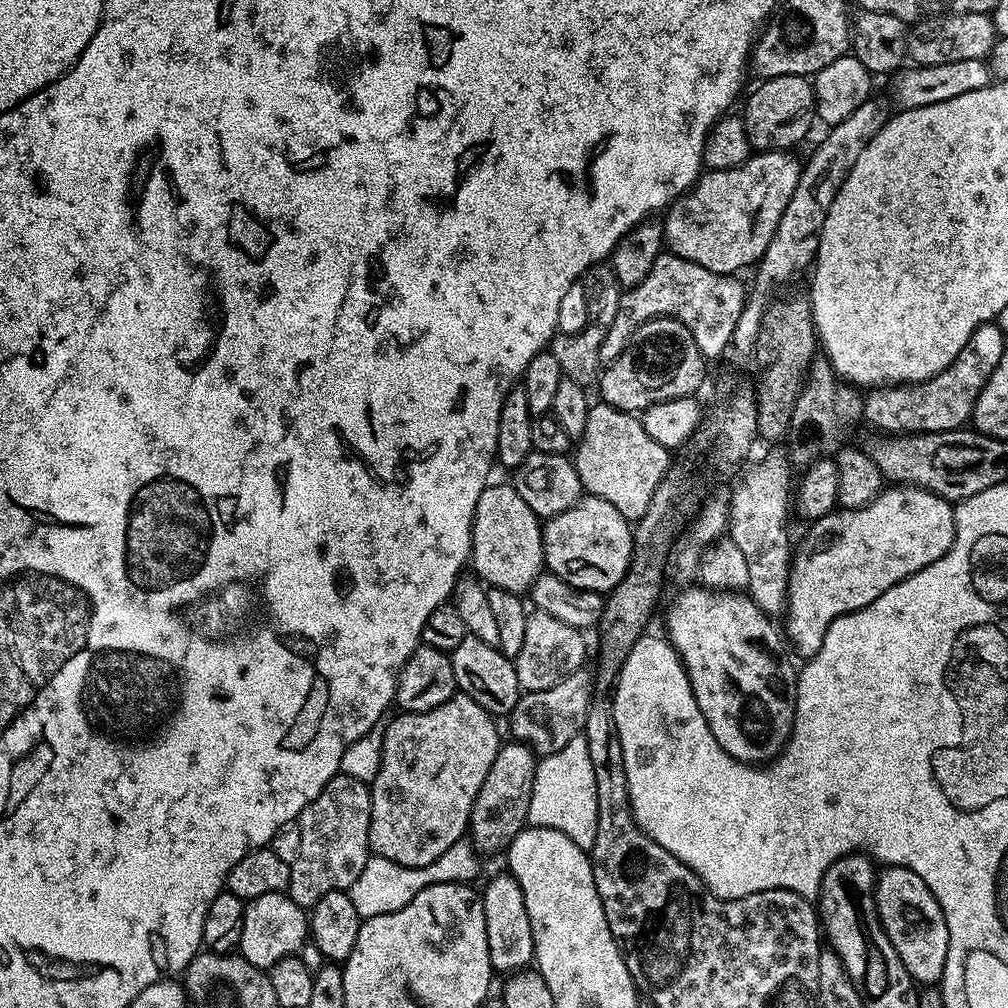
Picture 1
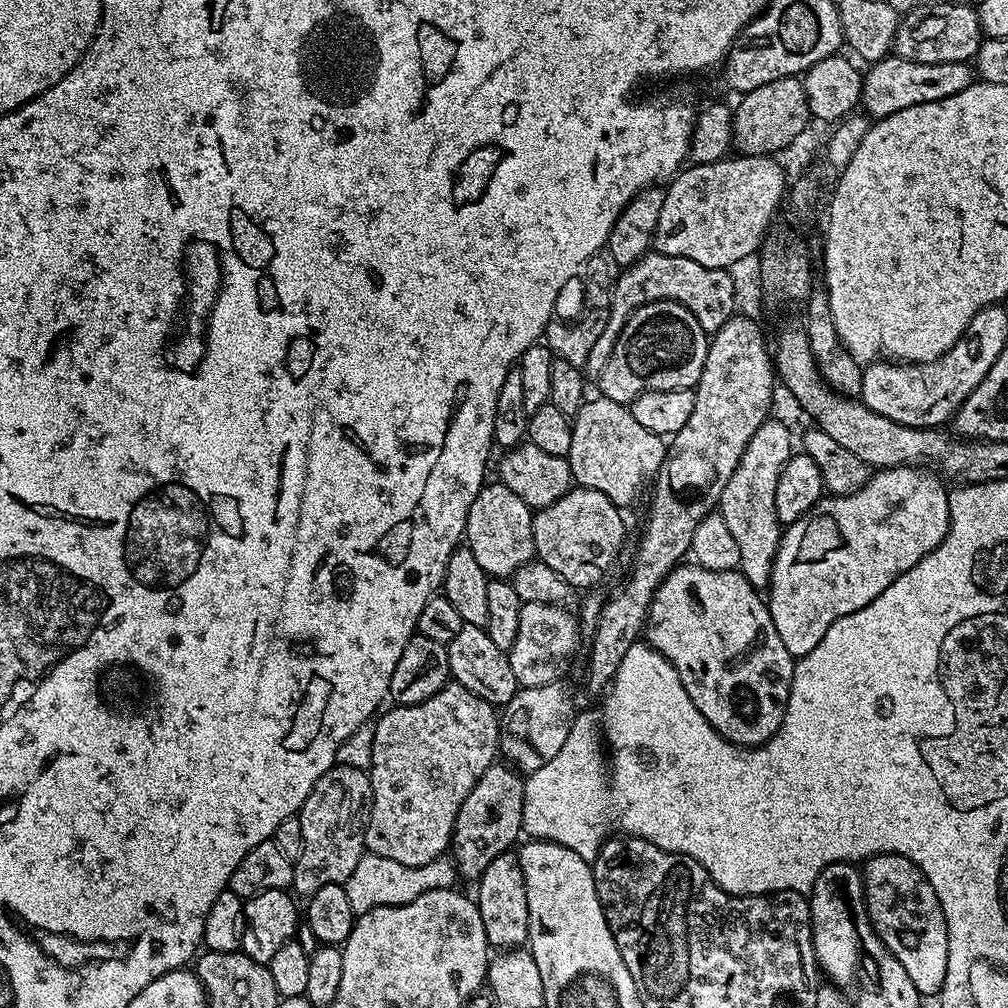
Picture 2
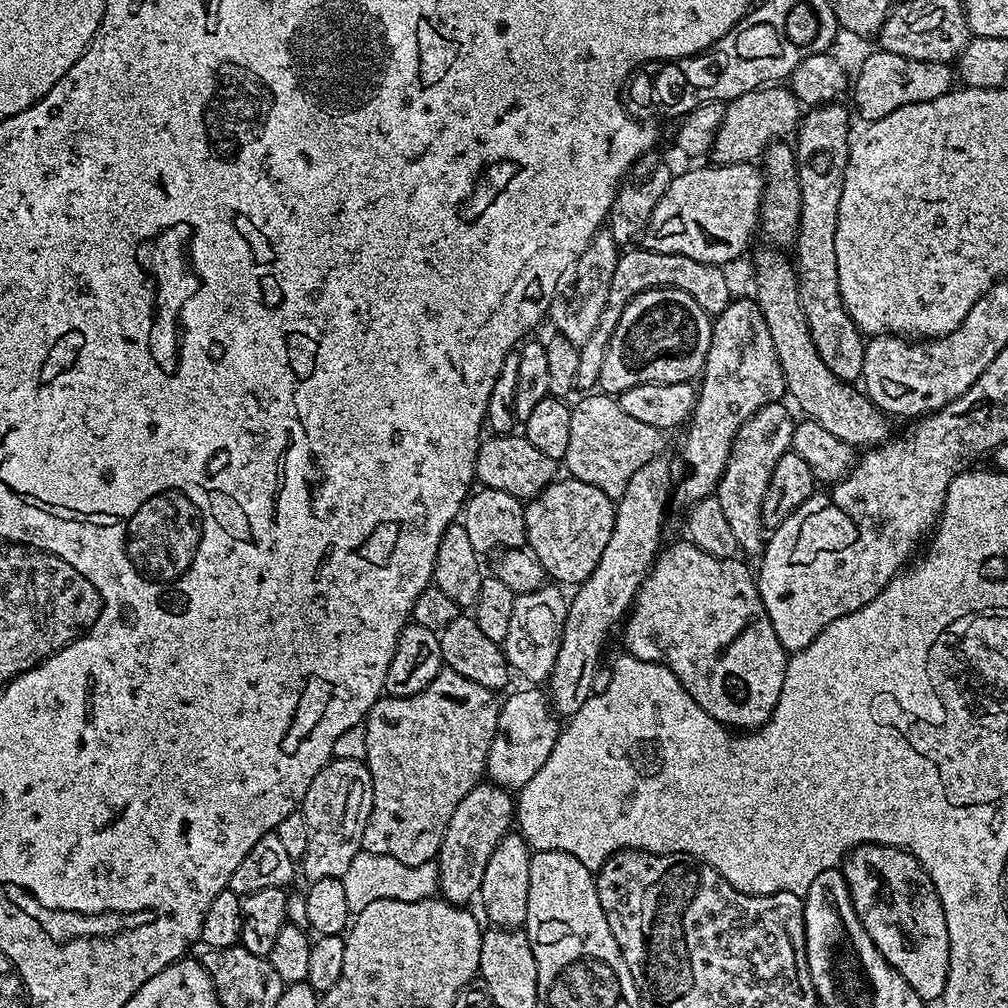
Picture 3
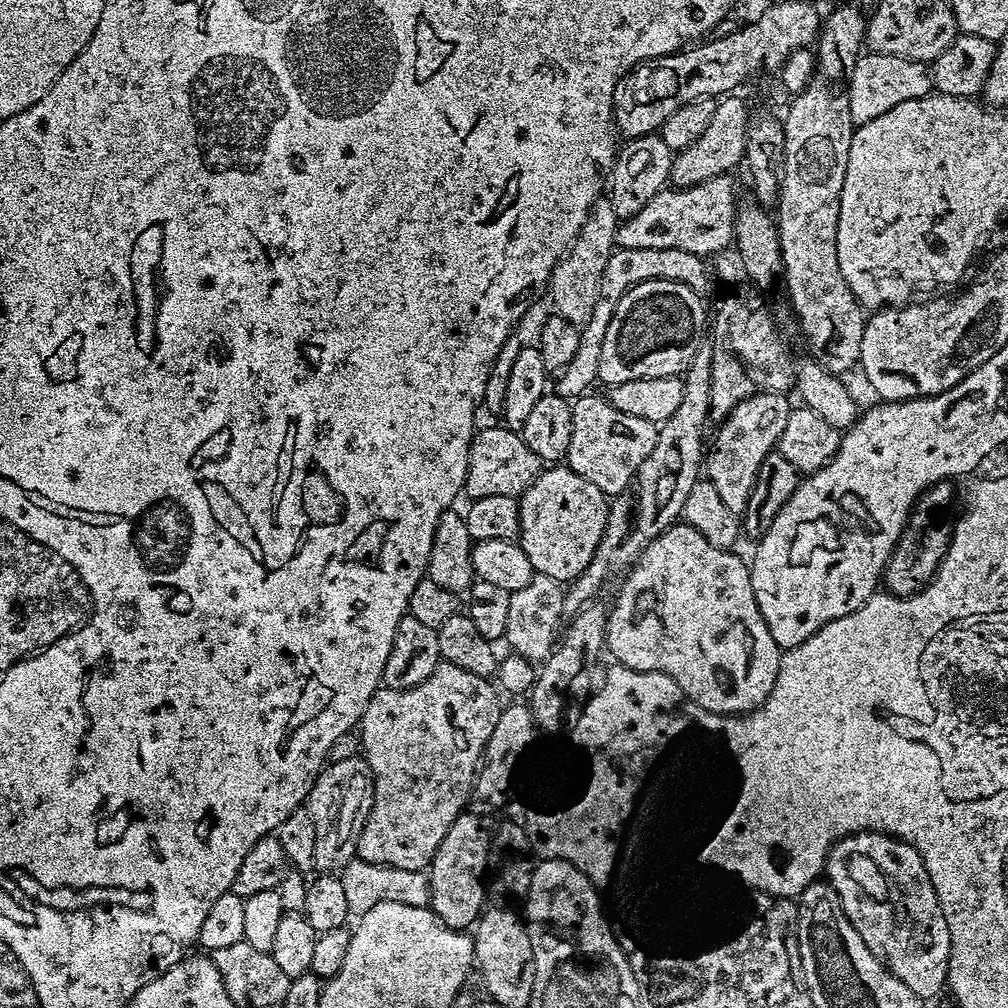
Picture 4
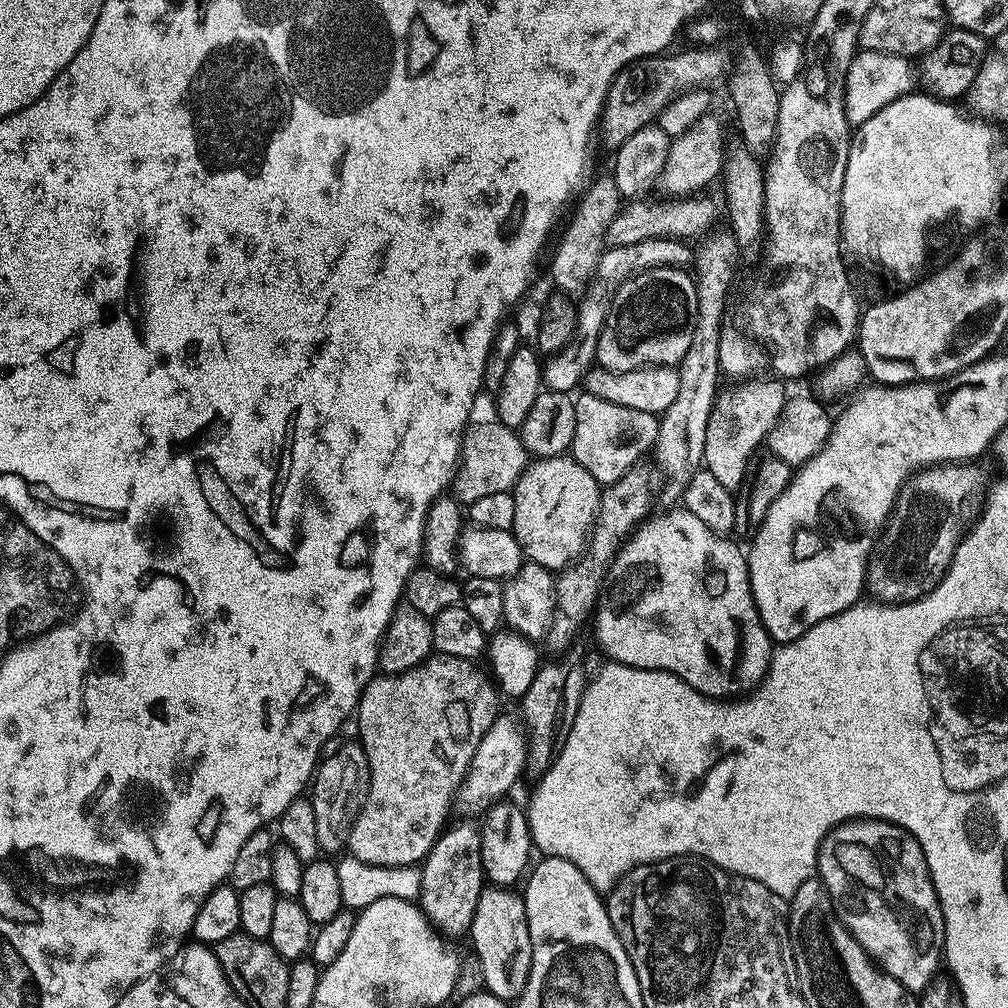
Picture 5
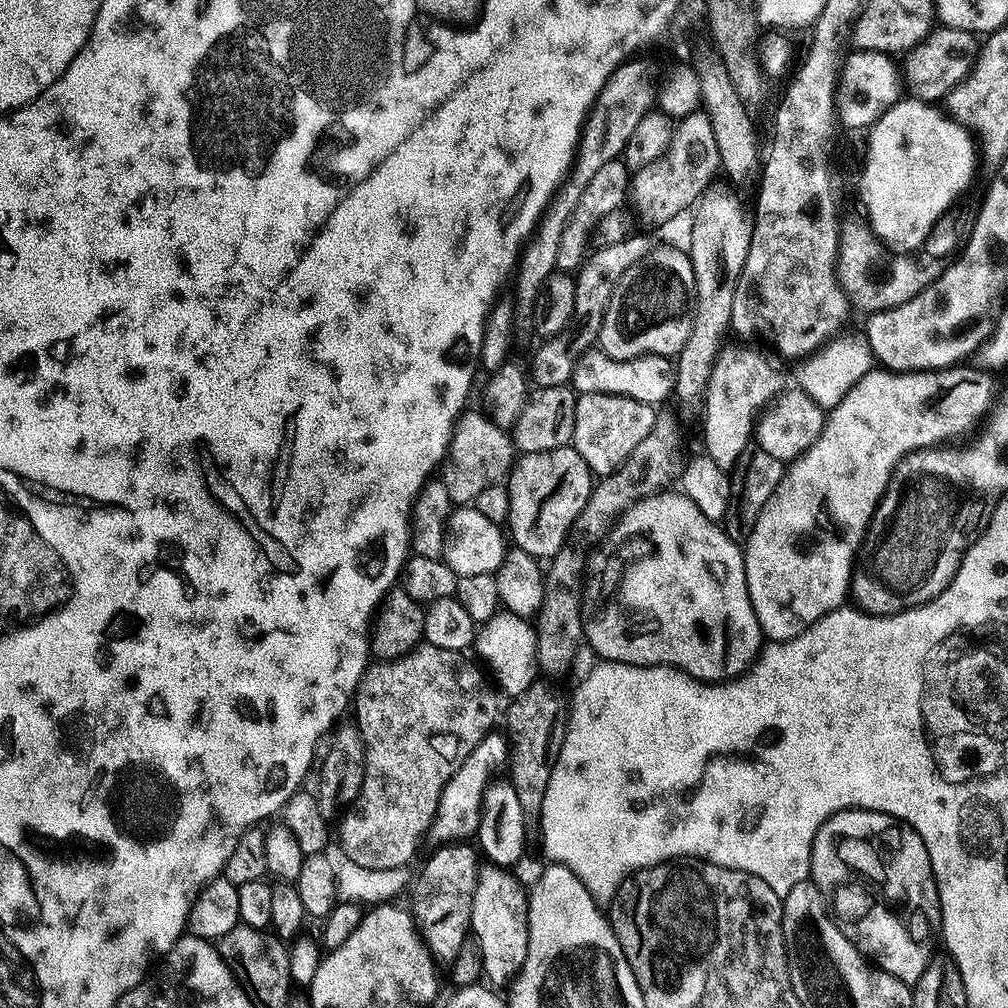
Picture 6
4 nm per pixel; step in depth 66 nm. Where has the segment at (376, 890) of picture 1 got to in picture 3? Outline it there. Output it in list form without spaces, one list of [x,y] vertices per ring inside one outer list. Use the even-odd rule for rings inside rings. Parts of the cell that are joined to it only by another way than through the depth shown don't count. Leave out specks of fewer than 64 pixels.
[[[362,850],[354,856],[341,880],[345,887],[349,913],[355,914],[379,900],[418,902],[435,897],[440,886],[440,865],[436,862],[429,862],[418,866],[406,866],[406,862],[398,862],[398,858],[370,854]]]

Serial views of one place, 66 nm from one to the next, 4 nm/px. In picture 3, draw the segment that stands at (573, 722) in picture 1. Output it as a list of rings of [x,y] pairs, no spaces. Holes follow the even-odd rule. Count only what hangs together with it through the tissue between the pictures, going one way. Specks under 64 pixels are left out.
[[[524,686],[521,692],[516,692],[508,701],[500,704],[500,713],[496,723],[496,733],[492,739],[492,745],[488,751],[486,776],[490,780],[496,776],[492,783],[504,780],[501,788],[519,790],[524,787],[542,766],[546,766],[546,758],[550,758],[550,750],[554,750],[556,739],[560,737],[562,728],[556,719],[554,711],[547,695],[540,692],[539,687]]]

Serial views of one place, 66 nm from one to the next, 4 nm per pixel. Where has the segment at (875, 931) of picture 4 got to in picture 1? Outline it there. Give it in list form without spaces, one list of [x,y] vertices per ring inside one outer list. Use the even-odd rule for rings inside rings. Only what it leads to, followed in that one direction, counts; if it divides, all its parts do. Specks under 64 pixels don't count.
[[[897,864],[885,867],[876,878],[876,912],[880,915],[880,925],[885,934],[890,938],[898,958],[902,958],[902,966],[906,966],[912,979],[920,986],[932,986],[943,981],[944,967],[946,966],[946,954],[948,953],[948,927],[946,918],[942,914],[942,906],[934,894],[930,894],[930,886],[914,874],[914,870],[903,868]]]

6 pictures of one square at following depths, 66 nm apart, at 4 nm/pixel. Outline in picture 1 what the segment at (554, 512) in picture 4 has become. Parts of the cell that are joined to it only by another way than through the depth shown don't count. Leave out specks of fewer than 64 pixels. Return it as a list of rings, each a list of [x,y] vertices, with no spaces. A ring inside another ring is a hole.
[[[581,495],[580,501],[562,514],[543,521],[542,542],[547,571],[581,592],[608,594],[622,582],[631,566],[633,525],[610,502]]]

